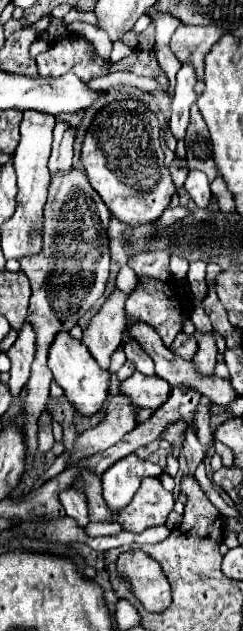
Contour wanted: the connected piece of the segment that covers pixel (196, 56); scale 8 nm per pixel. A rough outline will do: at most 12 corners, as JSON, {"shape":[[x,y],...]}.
{"shape":[[179,26],[171,50],[203,76],[203,56],[221,36],[207,26]]}

